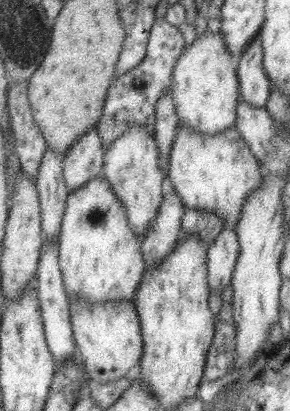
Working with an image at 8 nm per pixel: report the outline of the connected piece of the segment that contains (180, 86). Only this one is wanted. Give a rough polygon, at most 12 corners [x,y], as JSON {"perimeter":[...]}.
{"perimeter":[[206,30],[176,59],[181,124],[202,134],[235,126],[237,60]]}

